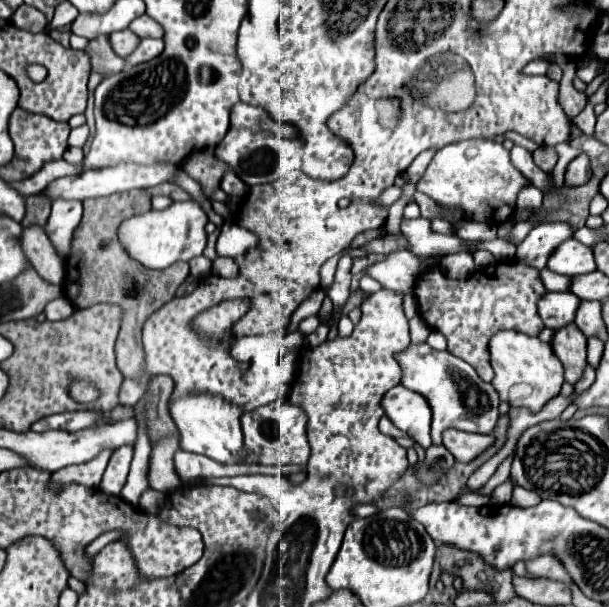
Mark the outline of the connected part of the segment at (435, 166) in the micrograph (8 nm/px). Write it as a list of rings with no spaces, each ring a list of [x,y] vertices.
[[[478,138],[440,148],[420,178],[418,190],[446,208],[458,206],[466,220],[498,226],[512,216],[522,184],[528,184],[528,180],[510,164],[510,152],[498,142]]]

